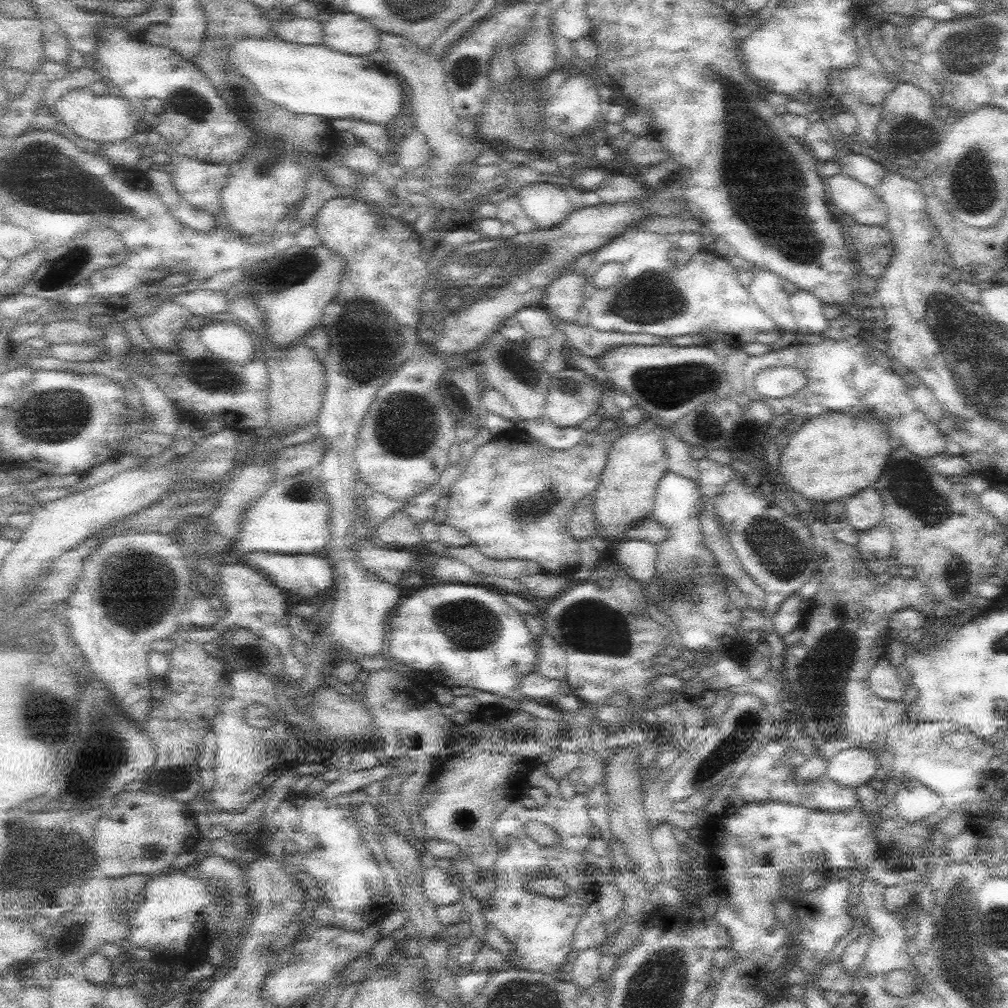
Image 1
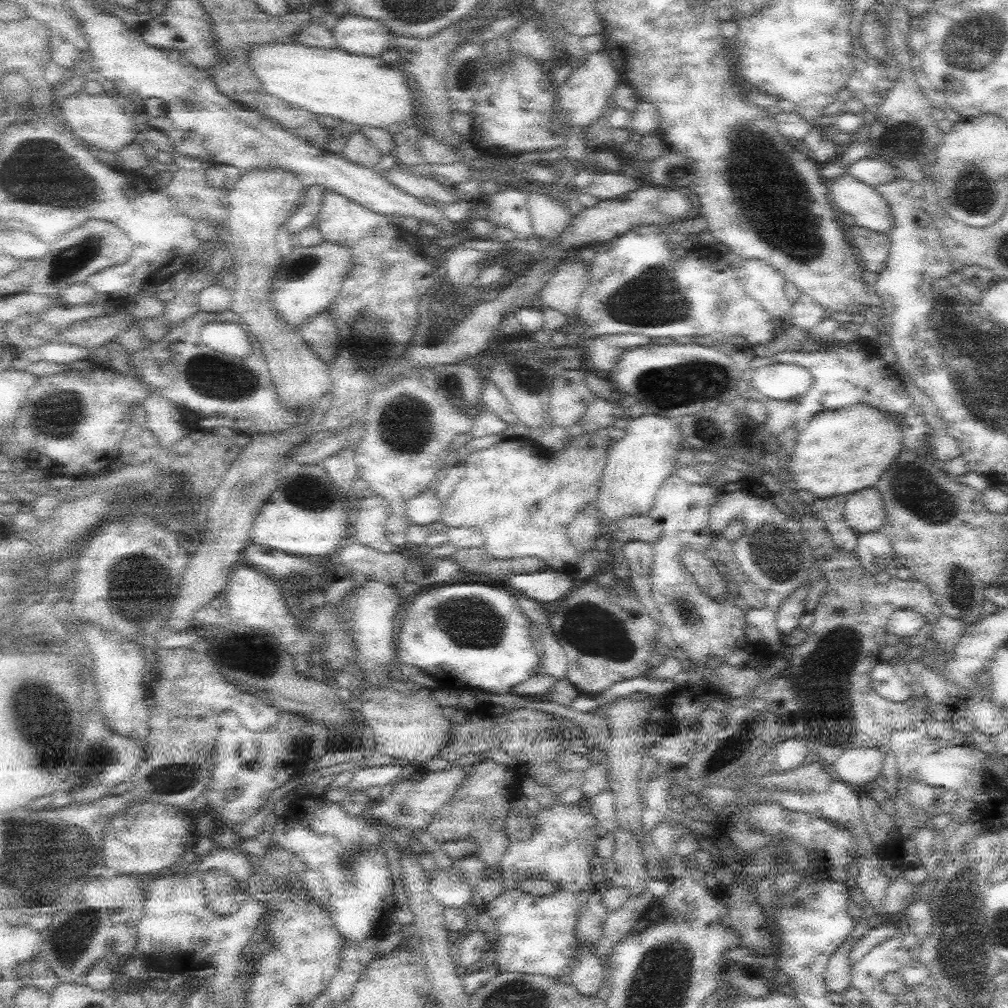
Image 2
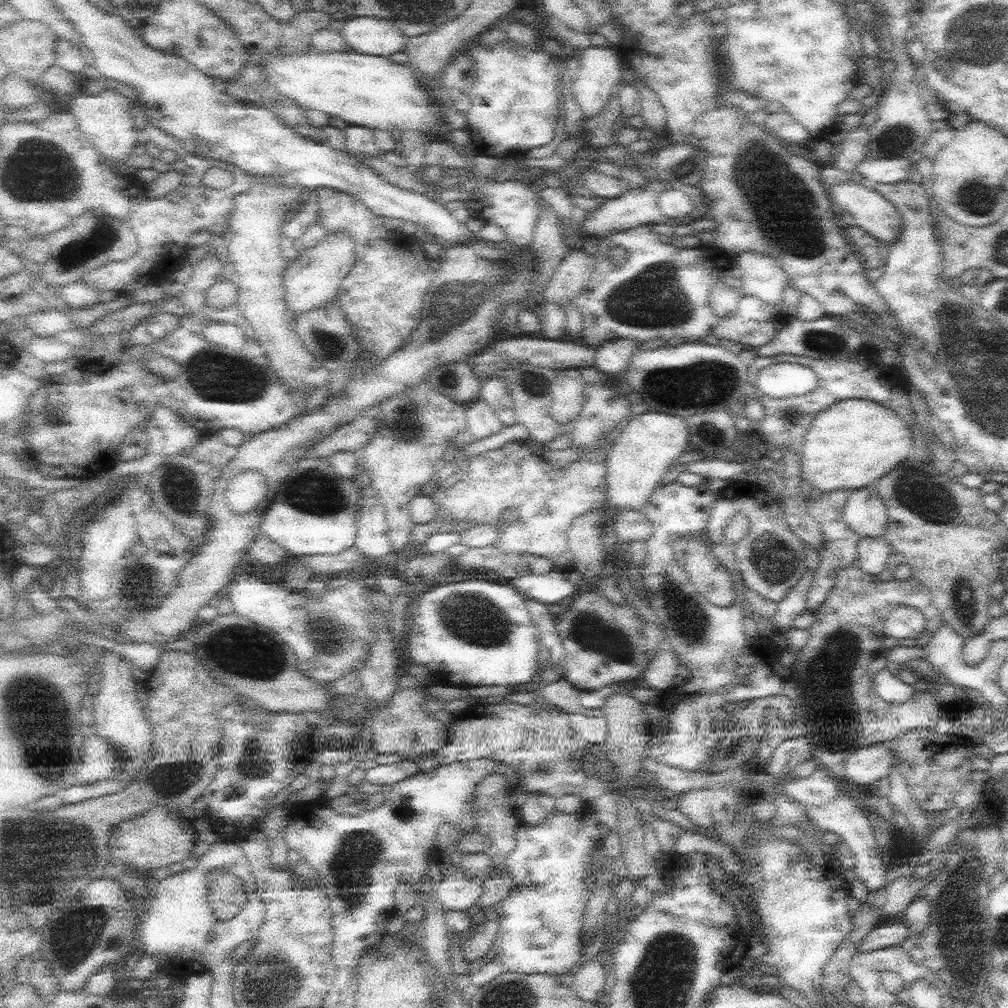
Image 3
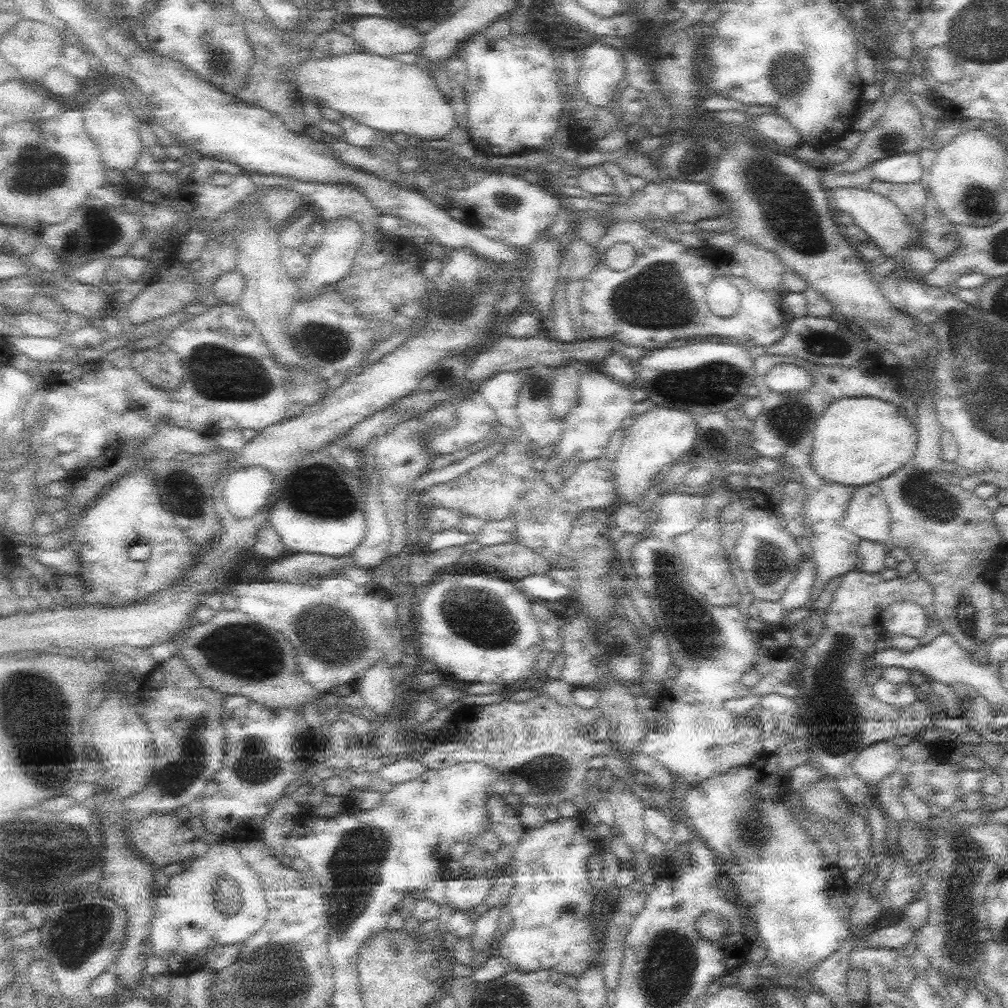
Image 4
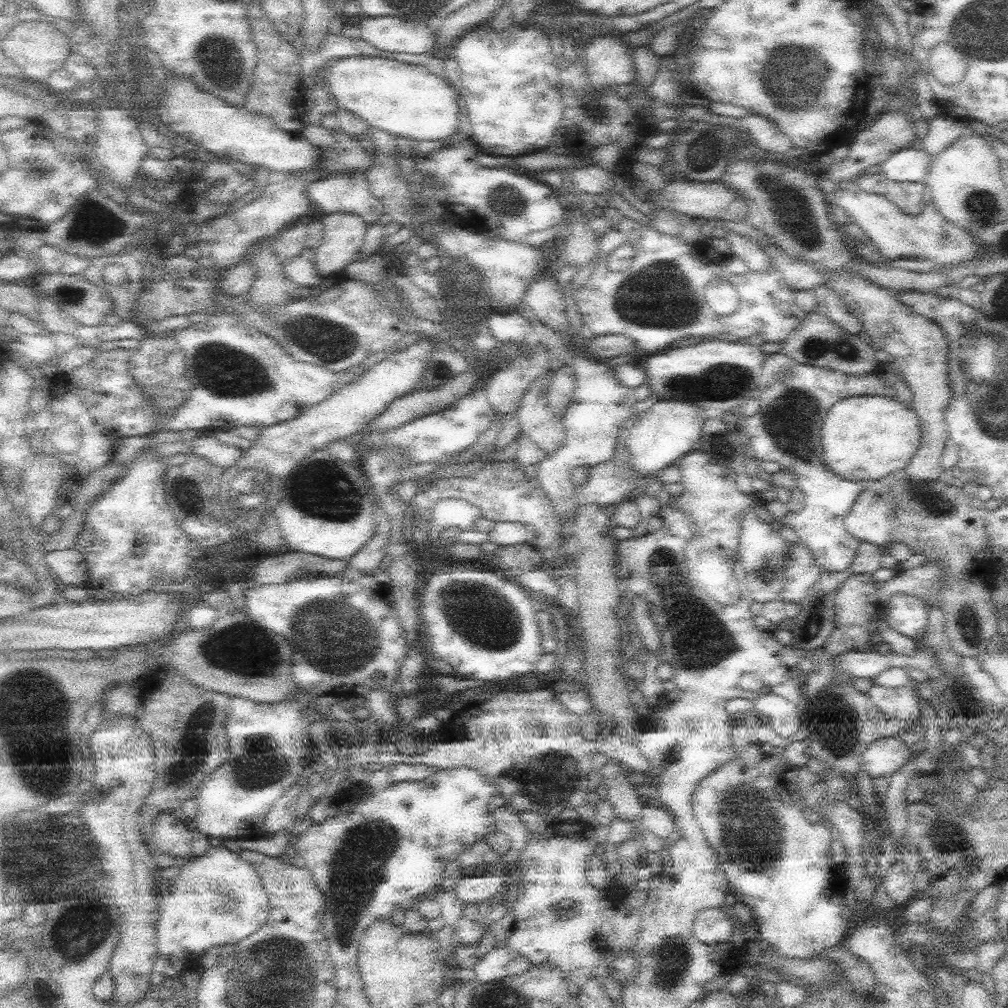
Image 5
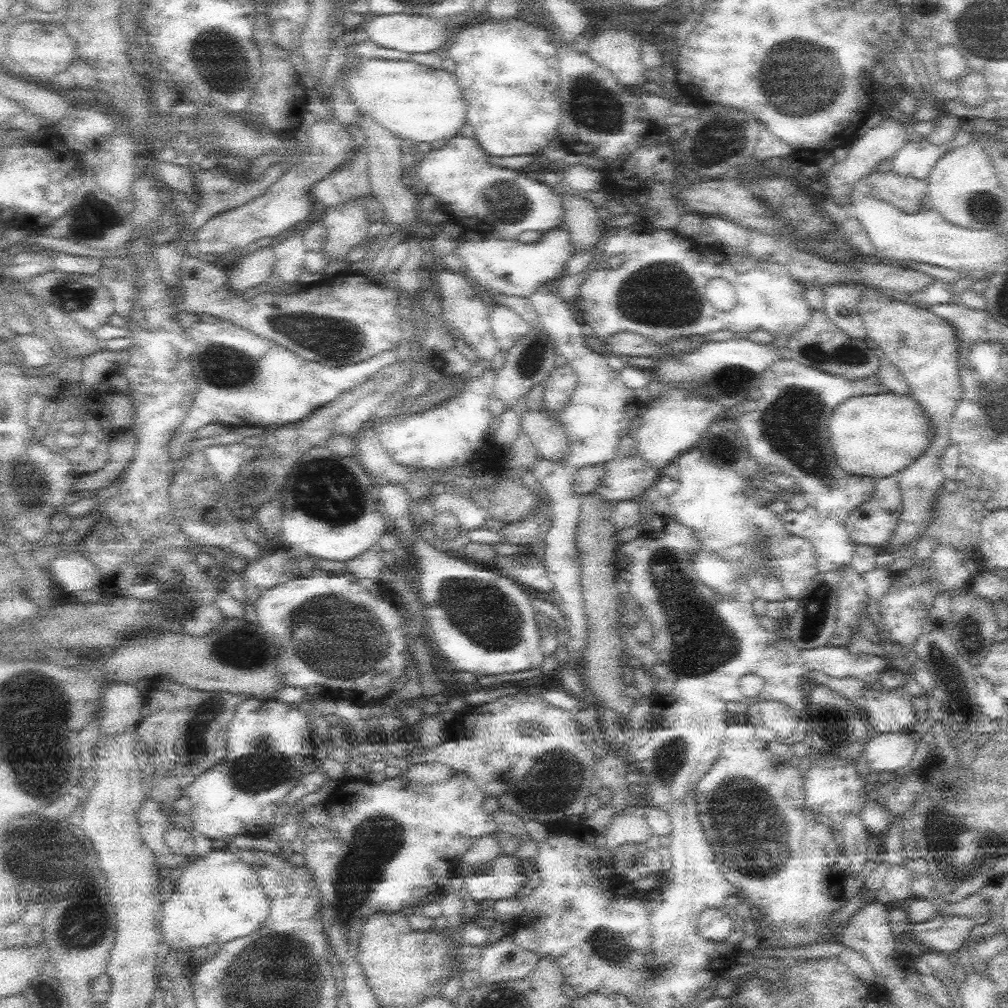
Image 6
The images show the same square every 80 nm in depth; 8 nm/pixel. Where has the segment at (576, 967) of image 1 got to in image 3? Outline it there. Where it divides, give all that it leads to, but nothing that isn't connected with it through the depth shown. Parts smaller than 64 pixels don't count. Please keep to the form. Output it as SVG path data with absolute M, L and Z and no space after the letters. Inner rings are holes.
M588 958L588 962L581 963L573 971L574 981L572 988L576 990L576 995L586 1003L596 1003L607 996L605 994L605 973L607 968L600 964L597 958Z

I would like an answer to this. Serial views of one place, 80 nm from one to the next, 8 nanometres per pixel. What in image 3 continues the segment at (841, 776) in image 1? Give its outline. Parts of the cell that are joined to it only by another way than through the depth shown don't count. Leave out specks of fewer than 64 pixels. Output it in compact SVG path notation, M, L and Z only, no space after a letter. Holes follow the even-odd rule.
M891 745L865 746L848 758L845 771L854 783L873 790L881 778L891 776L893 761L897 761L897 754L894 754Z

